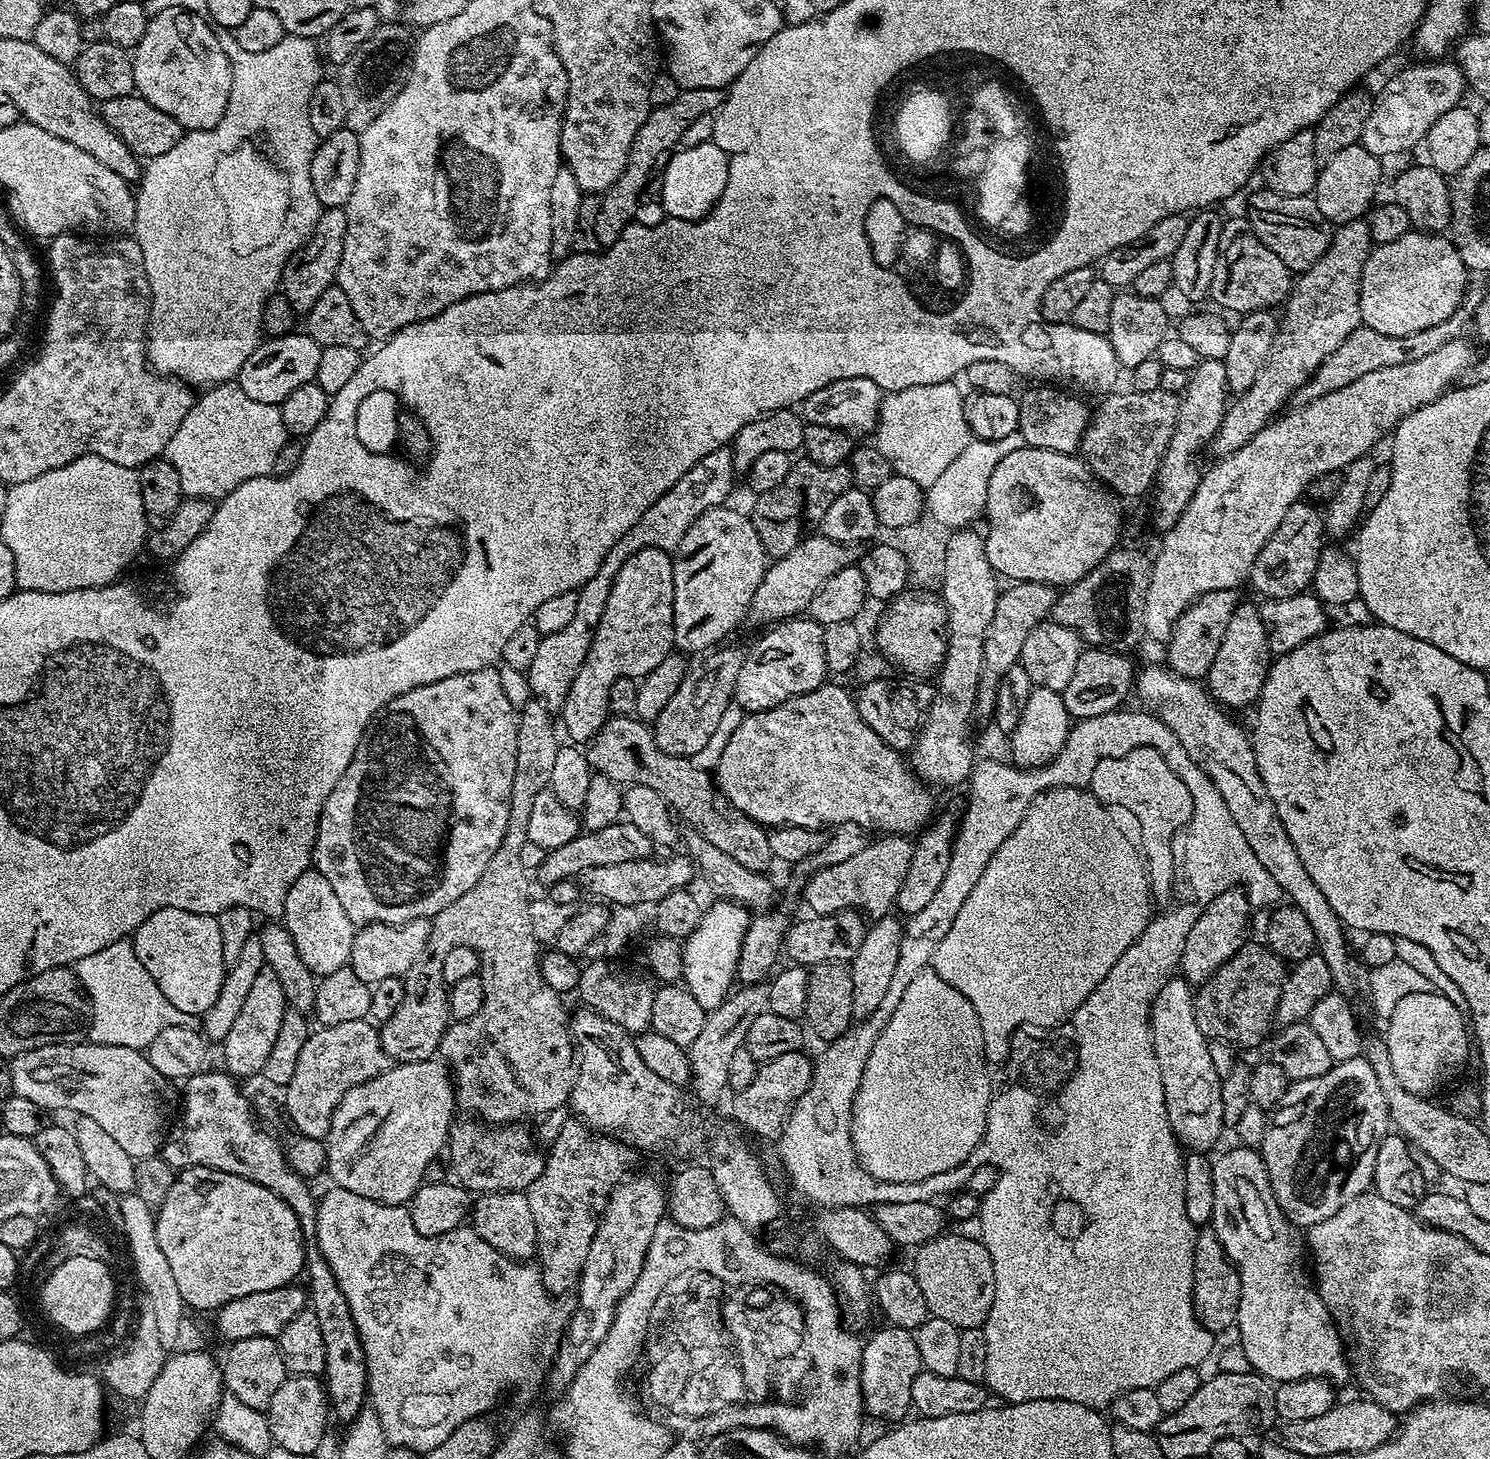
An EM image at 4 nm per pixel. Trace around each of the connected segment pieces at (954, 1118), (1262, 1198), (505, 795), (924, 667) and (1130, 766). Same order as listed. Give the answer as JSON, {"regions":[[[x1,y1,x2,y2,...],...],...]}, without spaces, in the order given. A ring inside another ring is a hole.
{"regions":[[[931,970,920,972,914,978,914,982,910,982,910,986,906,988,902,1002,898,1002,898,1010,894,1010,894,1014,876,1037,866,1062,866,1070,862,1074,860,1089,856,1091,856,1102,852,1106,852,1140,856,1143,856,1155,859,1156,864,1171,874,1178,891,1184,909,1184,964,1166,964,1163,971,1158,972,1151,975,1148,977,1151,983,1145,986,1133,989,1131,988,1110,994,1103,994,1087,992,1088,992,1080,988,1077,988,1068,990,1064,984,1058,982,1026,978,1022,974,1006,950,982,943,981,936,972]],[[1243,1146,1235,1147,1211,1161,1214,1208,1210,1227,1218,1234,1222,1250,1226,1250,1229,1262,1240,1275,1240,1301,1234,1328,1235,1331,1240,1331,1238,1342,1249,1359,1251,1371,1282,1384,1307,1376,1319,1376,1329,1382,1349,1379,1350,1365,1340,1332,1314,1287,1313,1277,1304,1273,1305,1237,1301,1229,1278,1206,1274,1190,1270,1186,1270,1174,1259,1151]],[[489,666,454,674,450,678,430,682,426,686,418,686,394,698,368,723,358,742,358,750,354,750,354,758,350,758,350,766,346,766,346,774,338,778,338,786,334,786,334,790,330,790,330,798,326,798,326,806,316,823,316,841,312,847,312,864,315,871,320,872,326,882,330,882,338,903,346,909,346,915,352,919,353,924,401,924,423,916,431,918,444,906,449,906,450,902,457,901,478,881,506,832,510,813,510,790,517,757,517,719,517,709,512,708,502,691,498,667]],[[905,590,887,601,880,625,876,628,876,644,892,664,905,668,912,676,935,677,944,663,948,649,944,605,927,591]],[[1135,748,1121,756,1107,756,1094,766,1094,774,1090,781,1090,791,1103,805,1112,805,1124,812,1129,812,1134,818,1134,827,1139,832,1138,848,1148,870,1148,887,1152,890,1153,901,1157,905,1164,904,1172,896,1172,887,1178,878,1178,856,1172,848,1172,839,1190,819,1192,800,1190,790,1182,782,1182,778,1166,762,1166,758,1153,748]]]}

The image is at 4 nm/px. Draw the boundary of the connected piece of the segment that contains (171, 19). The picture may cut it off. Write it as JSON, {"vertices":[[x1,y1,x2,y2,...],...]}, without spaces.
{"vertices":[[185,8,162,10,149,19,146,34,142,34,142,42,138,42,132,52,132,65,138,95,150,102,150,106,158,106,162,114,170,114,170,118,174,118,181,129,197,132,213,128,222,118,226,102,230,102,232,64,226,50,222,50,222,42,218,42,216,28,205,17,195,16]]}

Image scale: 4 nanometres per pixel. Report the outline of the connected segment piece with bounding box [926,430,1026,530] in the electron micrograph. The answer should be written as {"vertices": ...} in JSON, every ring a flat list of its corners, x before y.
{"vertices":[[1017,430,1014,434,1008,434,1006,438,996,440,969,441,965,450,958,454,950,465,946,466,941,477,926,490,926,510,935,518,935,523,955,530,973,525,979,515,985,513,988,504,988,486,990,476,998,462,1018,449,1026,446,1025,439]]}

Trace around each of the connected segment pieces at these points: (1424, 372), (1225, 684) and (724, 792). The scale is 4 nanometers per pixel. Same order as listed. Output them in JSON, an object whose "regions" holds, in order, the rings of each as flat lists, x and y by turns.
{"regions":[[[1463,339,1451,340,1446,342,1446,346,1434,350,1434,354,1418,358,1418,362,1402,362,1398,366,1382,366,1382,370,1370,370,1370,374,1362,374,1362,378,1350,382,1350,386,1342,386,1342,390,1307,401,1300,406,1304,408,1285,411,1261,432,1254,434,1246,446,1234,450,1234,454,1219,457,1216,465,1201,475,1200,485,1178,522,1163,533,1160,553,1152,560,1152,581,1150,590,1146,590,1144,611,1147,639,1169,641,1179,616,1199,596,1227,588,1239,589,1240,583,1249,579,1258,550,1262,550,1270,534,1278,530,1282,518,1286,518,1286,510,1307,493,1310,481,1318,478,1318,474,1341,471,1359,456,1369,455,1373,451,1371,448,1387,432,1389,435,1404,417,1437,400,1459,381,1456,380,1459,376,1461,379,1467,373,1474,363,1474,355,1471,346,1464,343]],[[1238,603,1206,677,1211,697,1228,708,1253,705,1259,699,1261,688,1268,679,1271,661,1270,639,1260,617,1259,607,1255,603]],[[825,682,770,710,744,716,714,770,721,795,732,808,770,828,792,825,823,829,859,824,865,830,877,828,880,834,916,834,927,828,934,816,931,791,912,771,909,761,871,730,851,697,832,698,830,684]]]}

